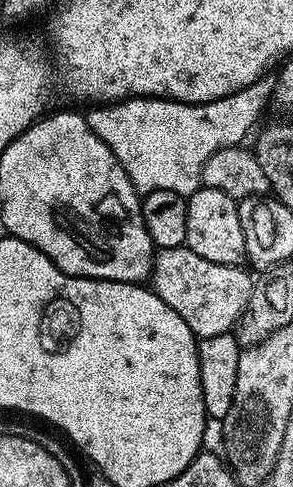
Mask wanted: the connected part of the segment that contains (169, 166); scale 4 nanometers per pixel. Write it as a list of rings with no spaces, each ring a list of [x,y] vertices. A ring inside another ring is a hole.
[[[265,75],[234,95],[201,105],[187,105],[185,101],[170,101],[163,97],[129,97],[93,108],[96,110],[89,112],[87,118],[92,130],[114,150],[117,159],[124,164],[128,178],[137,190],[165,189],[191,195],[204,185],[204,168],[209,159],[219,149],[239,146],[243,142],[240,140],[252,128],[257,128],[256,120],[263,115],[268,100],[273,100],[275,87],[276,77]]]

